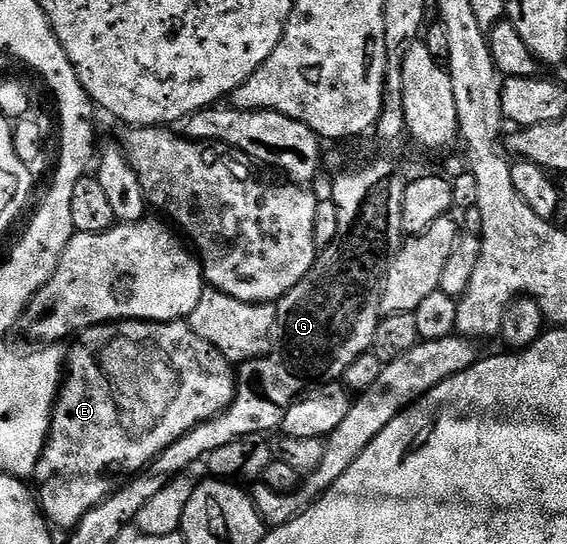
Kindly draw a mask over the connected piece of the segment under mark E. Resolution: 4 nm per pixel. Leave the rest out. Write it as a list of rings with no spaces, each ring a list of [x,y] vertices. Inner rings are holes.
[[[128,320],[125,322],[117,322],[114,324],[104,324],[101,326],[91,326],[89,329],[82,331],[78,335],[79,343],[75,347],[70,347],[68,359],[65,363],[65,377],[63,385],[59,388],[59,396],[55,400],[55,411],[51,413],[51,431],[47,433],[47,443],[43,449],[43,455],[39,458],[39,463],[33,475],[34,489],[37,491],[37,501],[42,509],[43,517],[47,518],[51,515],[51,506],[44,506],[47,498],[51,498],[51,490],[59,490],[59,498],[67,498],[67,502],[63,502],[63,506],[59,506],[59,510],[63,510],[63,514],[70,515],[74,520],[78,520],[85,516],[85,512],[89,512],[97,504],[101,504],[101,500],[107,497],[107,486],[111,486],[111,478],[115,478],[115,470],[127,470],[128,461],[142,462],[152,450],[158,452],[159,446],[173,444],[181,436],[185,436],[185,432],[189,432],[197,424],[201,424],[210,418],[216,418],[219,413],[226,410],[227,406],[235,399],[235,388],[237,385],[237,377],[233,371],[232,363],[228,362],[225,356],[221,356],[221,352],[217,352],[217,348],[213,348],[213,344],[209,344],[205,340],[201,340],[201,336],[197,336],[197,332],[191,330],[190,325],[186,321],[178,322],[137,322]],[[114,342],[116,345],[116,366],[123,369],[123,400],[129,404],[129,400],[133,398],[133,394],[139,394],[141,382],[145,382],[147,370],[157,374],[165,374],[169,378],[169,372],[175,372],[175,378],[171,378],[171,382],[181,382],[177,384],[177,402],[171,406],[165,422],[159,425],[159,430],[155,430],[148,438],[131,439],[125,436],[125,418],[123,418],[123,428],[117,422],[115,416],[115,408],[109,400],[109,392],[107,386],[94,364],[95,353],[99,346]]]

